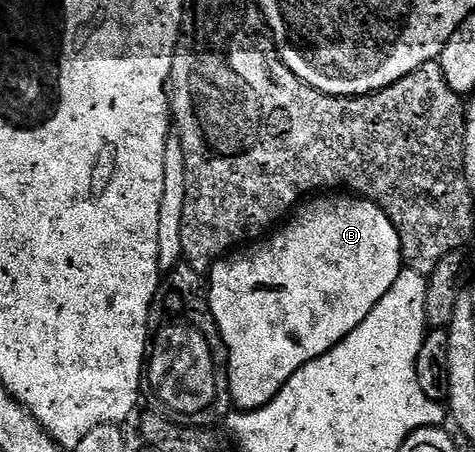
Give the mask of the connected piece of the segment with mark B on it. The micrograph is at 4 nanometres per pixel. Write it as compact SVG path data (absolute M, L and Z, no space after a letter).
M322 194L317 198L307 199L297 209L293 219L283 223L273 235L263 239L257 246L247 247L246 250L247 252L243 256L238 256L235 260L230 260L231 258L215 260L208 273L210 309L216 318L216 326L220 330L226 353L230 359L228 396L231 396L238 403L235 405L242 410L262 408L268 402L272 402L272 398L276 398L276 394L280 394L284 382L288 382L288 378L292 378L292 374L296 374L296 370L300 370L308 362L328 354L328 350L332 350L345 336L352 334L352 330L356 330L368 318L373 307L384 298L384 294L388 290L392 289L392 284L396 282L397 276L404 269L398 231L396 226L392 226L388 214L384 214L384 210L380 210L380 206L376 206L372 201L361 199L353 194Z

